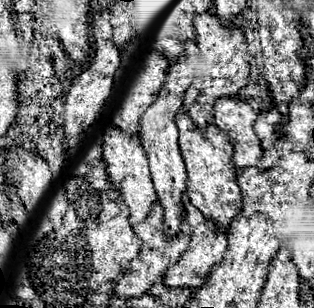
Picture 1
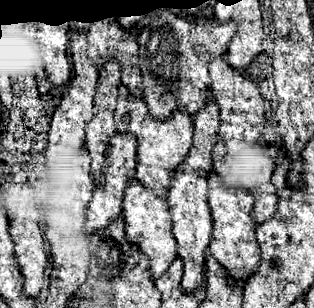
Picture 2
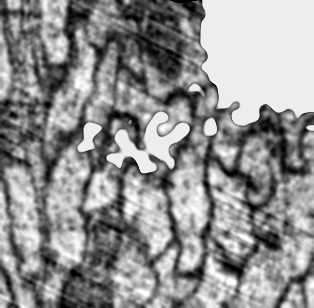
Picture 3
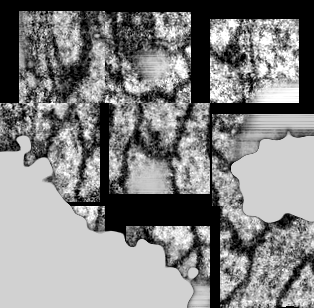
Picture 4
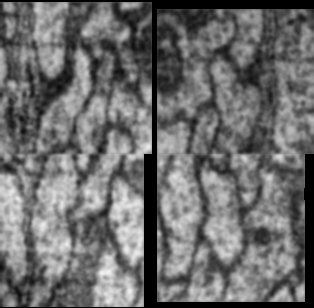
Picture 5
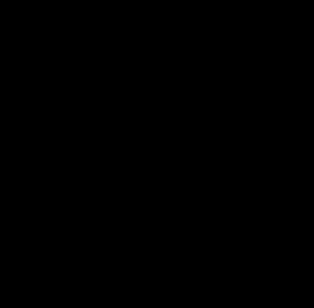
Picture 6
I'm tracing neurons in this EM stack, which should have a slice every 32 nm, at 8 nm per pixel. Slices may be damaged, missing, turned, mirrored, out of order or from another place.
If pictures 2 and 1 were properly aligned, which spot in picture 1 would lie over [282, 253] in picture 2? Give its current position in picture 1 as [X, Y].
[265, 203]

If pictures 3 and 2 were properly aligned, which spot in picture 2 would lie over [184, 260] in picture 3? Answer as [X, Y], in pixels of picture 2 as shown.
[188, 281]

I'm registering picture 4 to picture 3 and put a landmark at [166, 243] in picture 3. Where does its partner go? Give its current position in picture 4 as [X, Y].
[188, 244]

